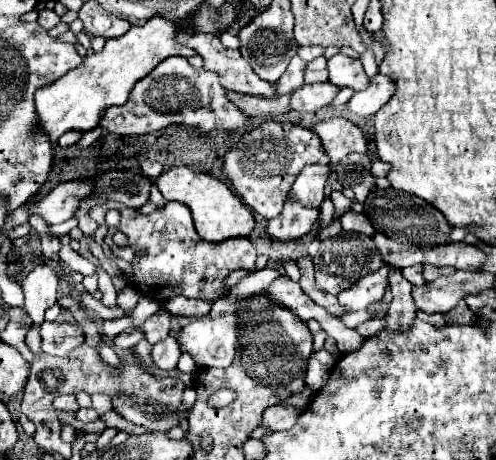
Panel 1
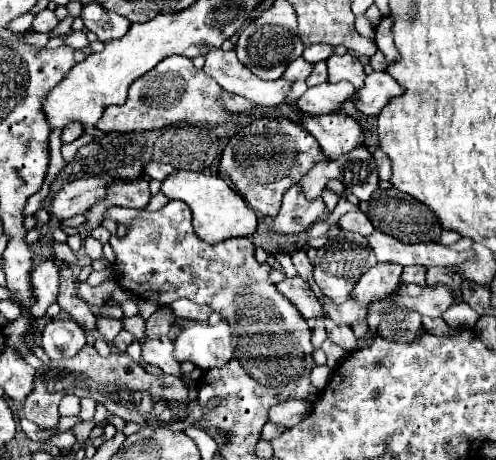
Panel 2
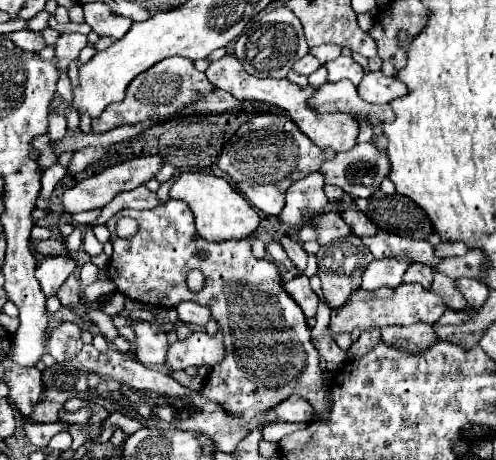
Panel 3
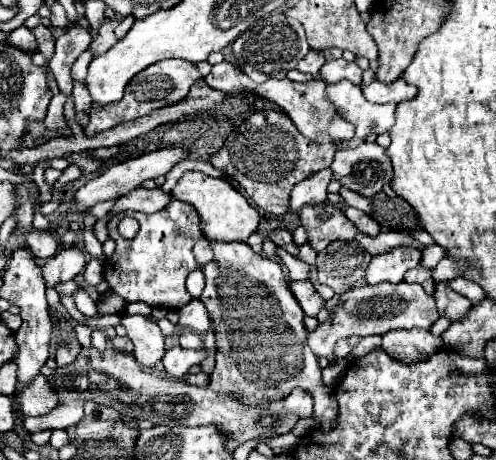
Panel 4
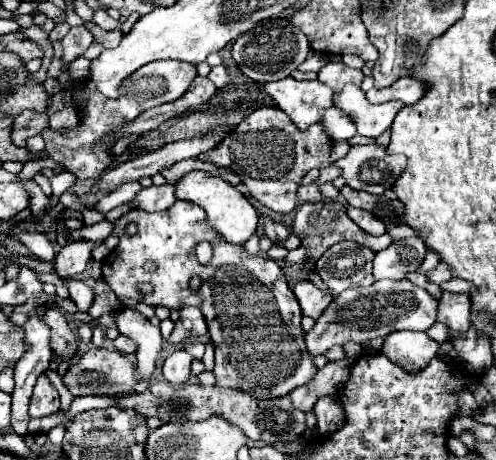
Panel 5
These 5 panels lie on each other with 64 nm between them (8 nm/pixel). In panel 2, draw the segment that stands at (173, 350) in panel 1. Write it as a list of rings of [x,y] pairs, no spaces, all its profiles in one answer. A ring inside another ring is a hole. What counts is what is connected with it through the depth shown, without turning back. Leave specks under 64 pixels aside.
[[[144,336],[142,338],[142,360],[144,364],[158,366],[164,374],[178,376],[189,388],[195,388],[196,382],[184,380],[184,374],[180,372],[180,366],[176,360],[172,360],[172,348],[174,342],[168,336]]]

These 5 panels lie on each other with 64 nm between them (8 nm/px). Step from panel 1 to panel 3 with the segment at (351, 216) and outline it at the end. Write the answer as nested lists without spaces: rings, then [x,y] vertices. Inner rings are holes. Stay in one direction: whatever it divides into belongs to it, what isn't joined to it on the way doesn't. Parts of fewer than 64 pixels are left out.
[[[346,208],[344,212],[342,212],[342,218],[346,220],[346,224],[350,224],[350,228],[354,230],[354,234],[356,236],[374,236],[376,234],[376,224],[372,224],[360,210],[356,210],[356,208]]]

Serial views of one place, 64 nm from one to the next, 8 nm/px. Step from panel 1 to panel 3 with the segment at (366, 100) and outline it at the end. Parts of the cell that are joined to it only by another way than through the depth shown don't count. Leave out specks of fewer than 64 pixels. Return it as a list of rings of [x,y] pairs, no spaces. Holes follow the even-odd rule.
[[[368,72],[360,82],[360,96],[370,104],[388,104],[406,96],[408,88],[398,78],[386,78],[380,72]]]

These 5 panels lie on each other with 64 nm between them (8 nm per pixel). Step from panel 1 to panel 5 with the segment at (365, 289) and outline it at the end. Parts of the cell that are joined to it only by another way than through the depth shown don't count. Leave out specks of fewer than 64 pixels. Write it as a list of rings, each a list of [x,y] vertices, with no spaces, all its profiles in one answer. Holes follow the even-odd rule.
[[[412,236],[400,242],[392,242],[388,248],[376,254],[374,260],[374,278],[390,278],[400,280],[408,272],[414,272],[420,268],[426,256],[426,244]]]

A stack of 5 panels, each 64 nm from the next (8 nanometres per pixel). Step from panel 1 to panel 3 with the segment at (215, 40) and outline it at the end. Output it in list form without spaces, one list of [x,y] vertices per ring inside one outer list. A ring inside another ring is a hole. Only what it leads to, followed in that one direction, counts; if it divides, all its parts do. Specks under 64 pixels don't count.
[[[224,56],[222,60],[210,62],[210,68],[206,72],[206,78],[214,84],[214,88],[226,90],[232,96],[236,96],[238,100],[246,100],[246,98],[248,100],[260,100],[260,102],[274,104],[274,106],[286,110],[290,114],[290,118],[294,120],[294,124],[300,128],[300,132],[306,134],[320,148],[334,148],[336,152],[342,152],[342,150],[348,150],[348,148],[352,148],[356,144],[358,124],[356,124],[356,120],[352,120],[352,116],[344,116],[344,112],[318,114],[316,110],[310,108],[308,102],[314,96],[314,92],[318,90],[314,86],[300,88],[298,84],[292,84],[286,78],[282,78],[282,80],[274,80],[274,78],[260,80],[260,78],[252,78],[234,56]]]

